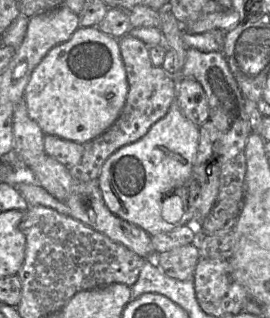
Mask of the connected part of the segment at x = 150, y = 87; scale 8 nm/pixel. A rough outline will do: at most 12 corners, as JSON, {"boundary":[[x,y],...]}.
{"boundary":[[129,33],[118,43],[128,93],[101,135],[47,134],[45,153],[76,182],[97,181],[110,155],[140,139],[177,100],[176,78]]}

